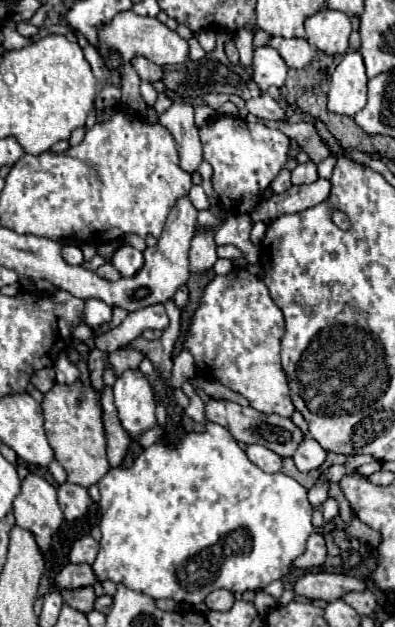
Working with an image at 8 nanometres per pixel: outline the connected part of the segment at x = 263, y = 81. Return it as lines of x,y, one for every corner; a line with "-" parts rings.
271,46
255,48
253,54
253,80
257,86
267,92
273,88
281,88
287,78
287,64
279,56
279,52

